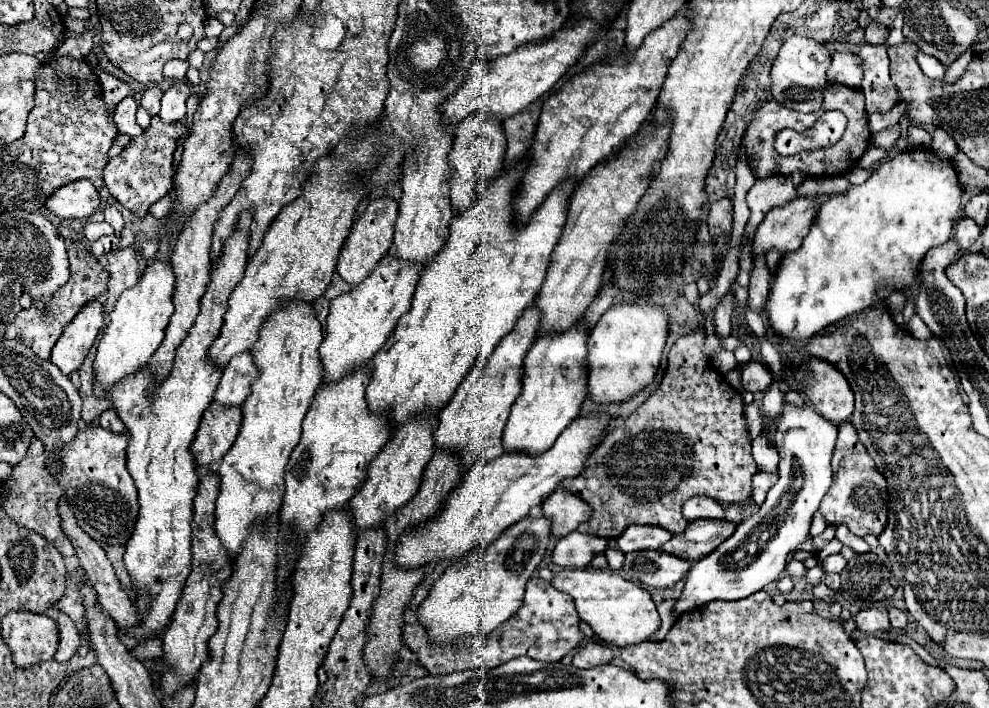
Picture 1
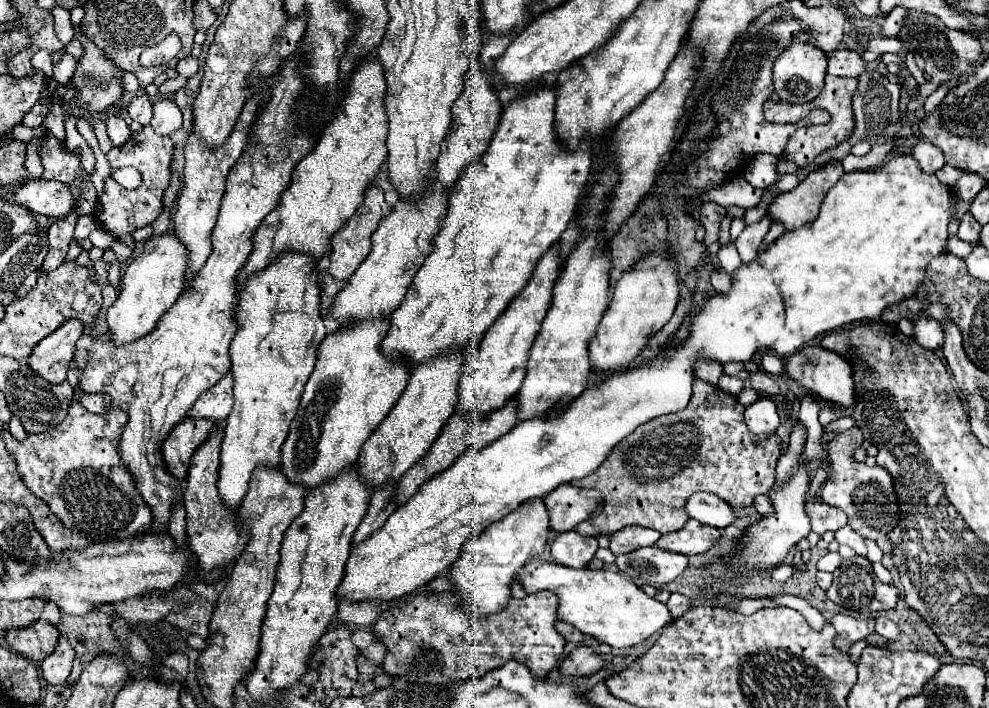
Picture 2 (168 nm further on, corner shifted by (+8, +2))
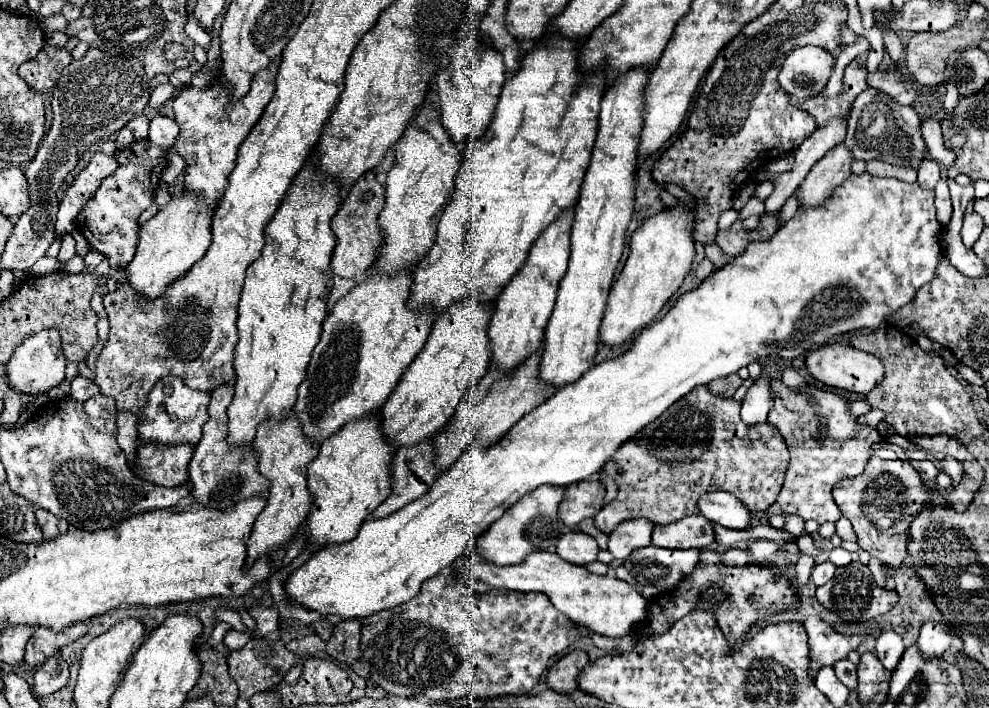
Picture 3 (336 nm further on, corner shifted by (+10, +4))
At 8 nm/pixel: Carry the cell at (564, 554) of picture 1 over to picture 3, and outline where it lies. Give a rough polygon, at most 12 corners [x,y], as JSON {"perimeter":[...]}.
{"perimeter":[[567,532],[557,554],[577,566],[597,560],[599,546],[585,532]]}

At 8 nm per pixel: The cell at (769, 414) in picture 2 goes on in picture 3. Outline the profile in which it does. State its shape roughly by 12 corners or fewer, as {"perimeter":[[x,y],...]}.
{"perimeter":[[761,376],[741,404],[745,424],[763,424],[773,406],[769,378]]}

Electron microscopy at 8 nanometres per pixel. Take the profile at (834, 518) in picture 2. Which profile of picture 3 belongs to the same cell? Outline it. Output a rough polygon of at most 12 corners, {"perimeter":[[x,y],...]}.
{"perimeter":[[771,380],[791,462],[771,514],[837,522],[881,440],[847,400]]}

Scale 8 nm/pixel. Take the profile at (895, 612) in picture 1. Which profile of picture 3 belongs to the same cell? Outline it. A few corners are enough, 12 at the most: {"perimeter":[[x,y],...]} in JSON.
{"perimeter":[[893,630],[877,636],[877,656],[895,670],[905,652],[903,638]]}

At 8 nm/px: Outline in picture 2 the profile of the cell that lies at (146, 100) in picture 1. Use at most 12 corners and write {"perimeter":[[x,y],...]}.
{"perimeter":[[145,94],[129,102],[131,120],[147,126],[153,118],[151,100]]}

